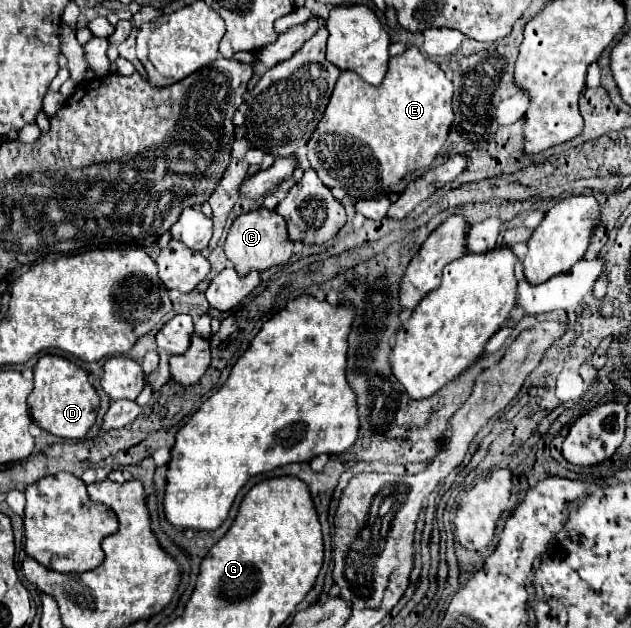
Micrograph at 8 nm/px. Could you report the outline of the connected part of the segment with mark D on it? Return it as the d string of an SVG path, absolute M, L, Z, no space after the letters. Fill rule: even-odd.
M42 355L34 365L34 389L28 395L32 419L44 431L64 437L80 439L96 421L98 393L88 381L88 373L60 355Z

